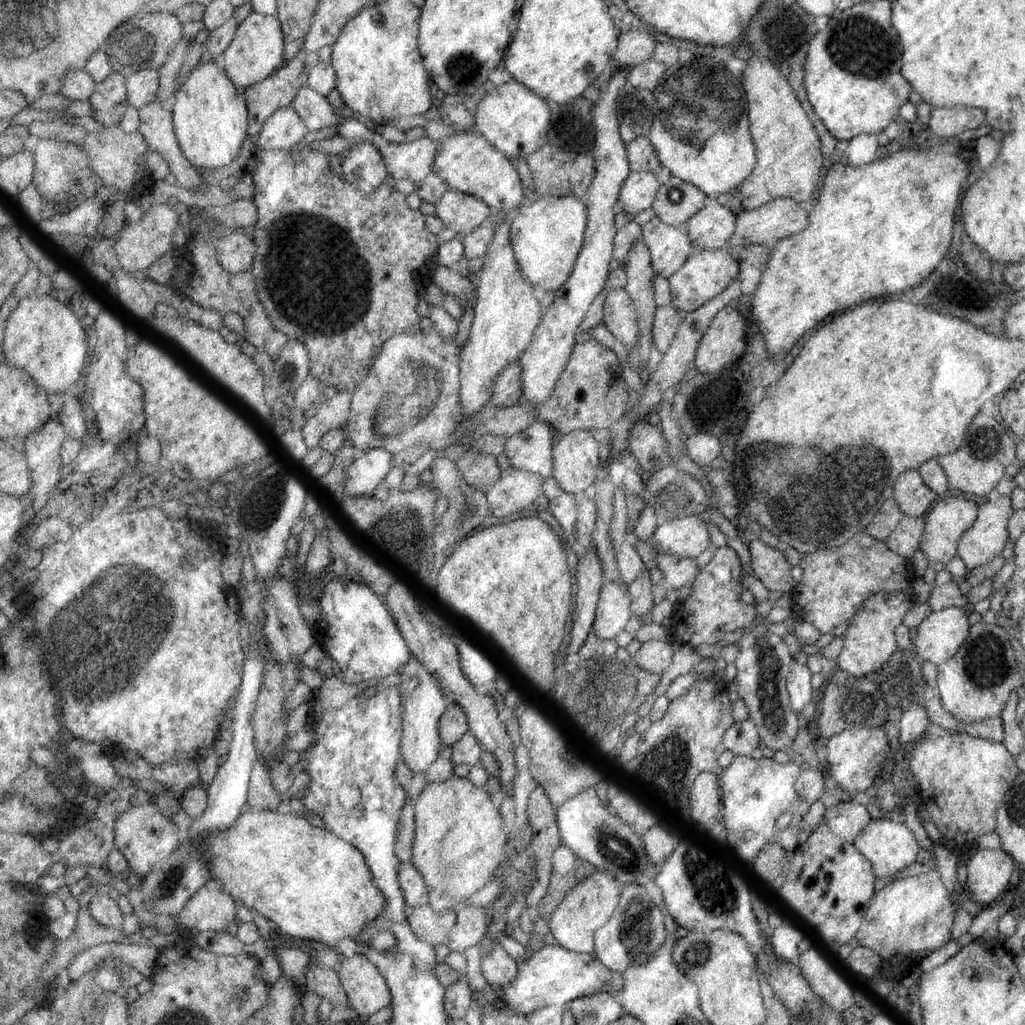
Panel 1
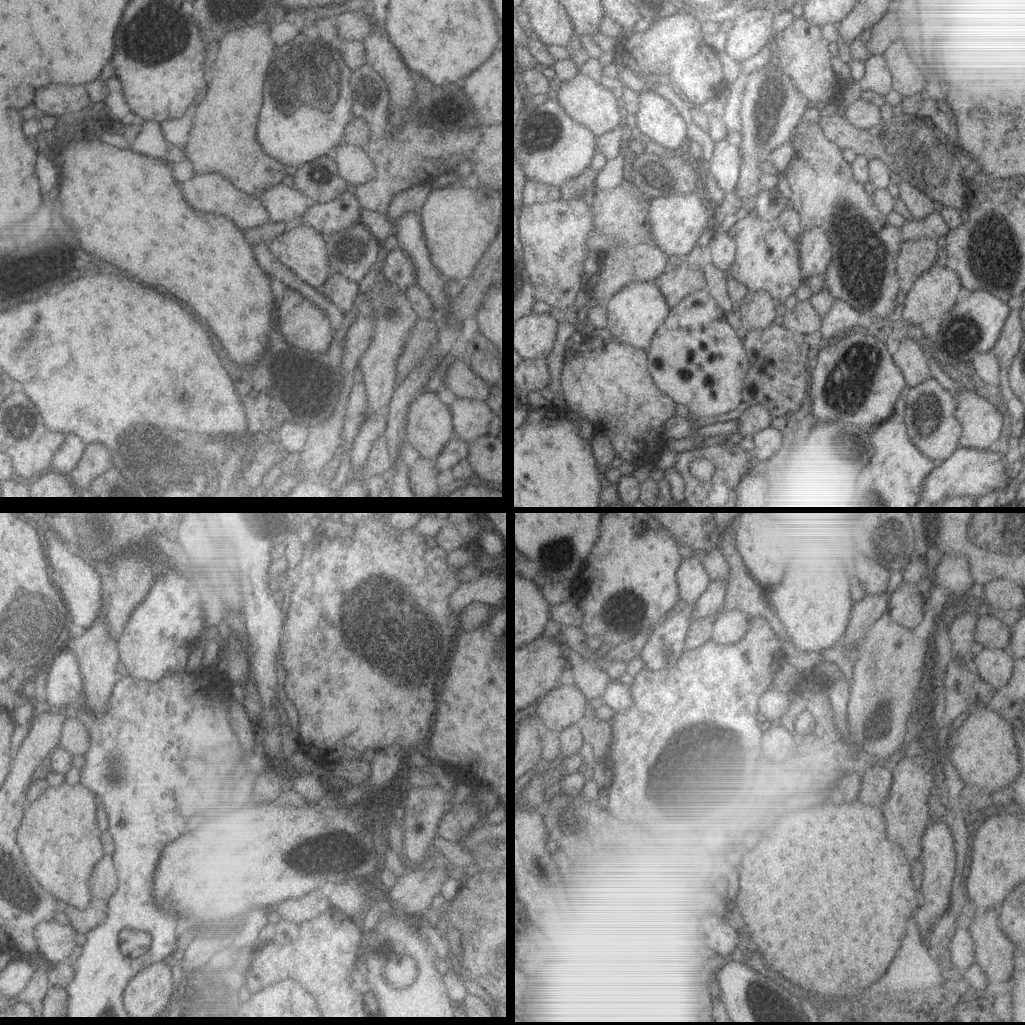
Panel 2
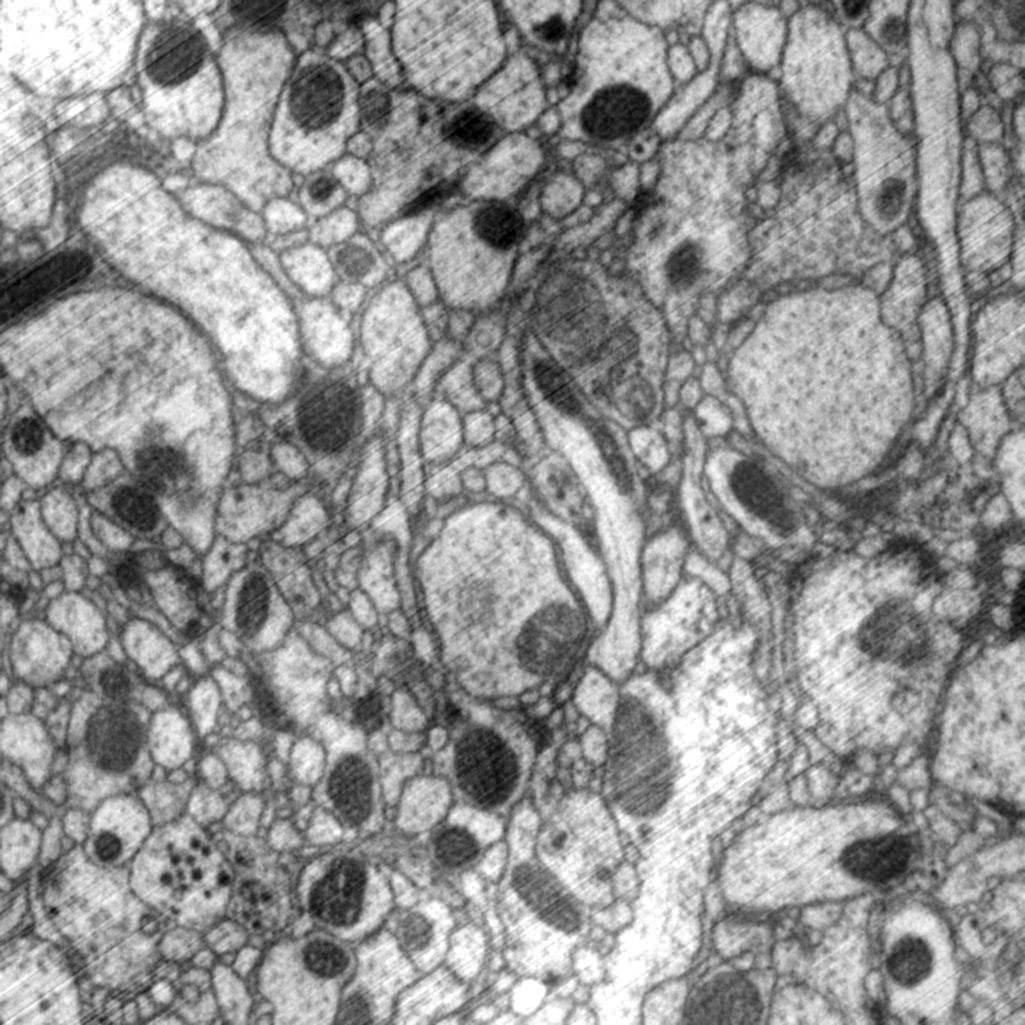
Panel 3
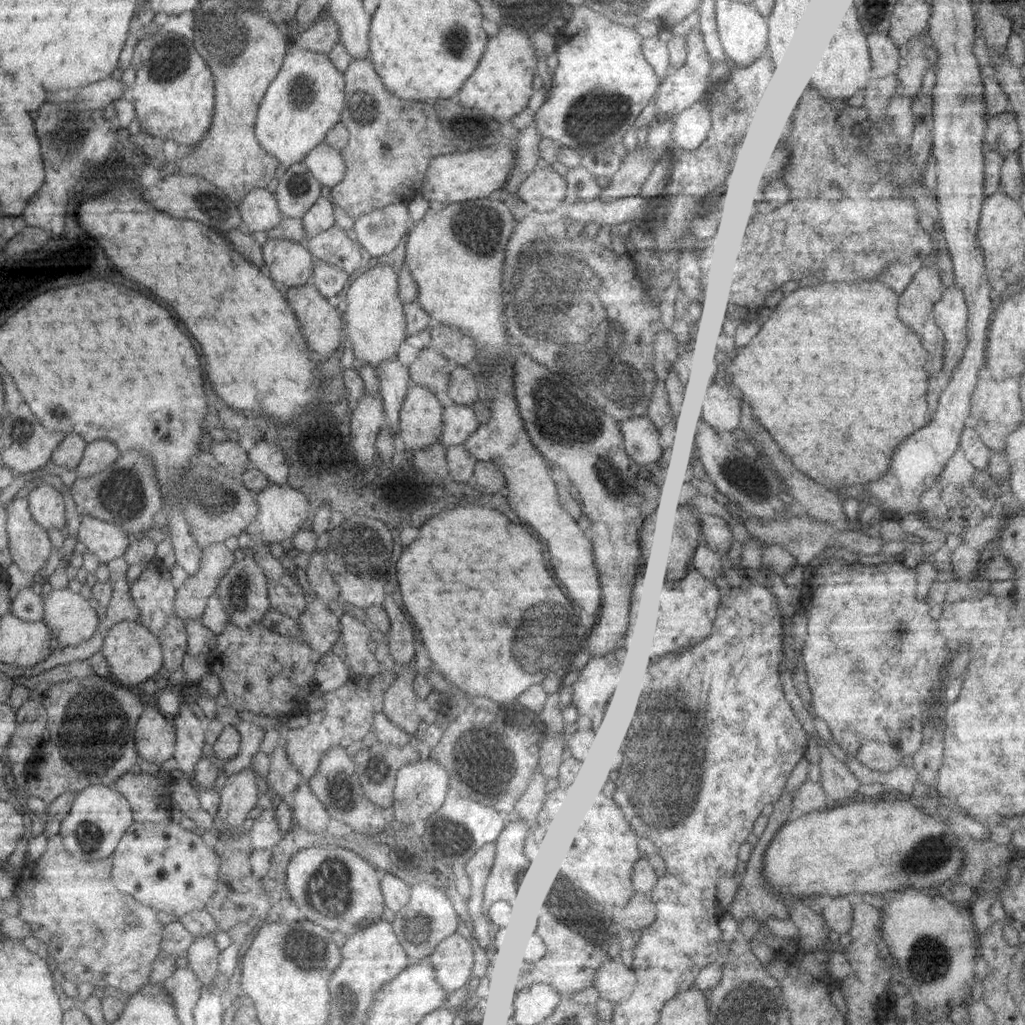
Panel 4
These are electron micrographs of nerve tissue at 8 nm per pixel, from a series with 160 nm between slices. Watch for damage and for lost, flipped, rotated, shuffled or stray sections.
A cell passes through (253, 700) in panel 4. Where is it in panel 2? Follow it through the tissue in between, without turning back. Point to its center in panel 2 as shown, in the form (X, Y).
(866, 245)

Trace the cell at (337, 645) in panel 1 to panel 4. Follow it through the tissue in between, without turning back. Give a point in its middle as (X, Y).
(680, 616)

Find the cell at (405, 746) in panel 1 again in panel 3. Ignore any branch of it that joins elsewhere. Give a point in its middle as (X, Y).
(597, 450)

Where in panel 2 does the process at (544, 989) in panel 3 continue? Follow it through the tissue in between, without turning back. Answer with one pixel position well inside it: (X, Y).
(18, 974)

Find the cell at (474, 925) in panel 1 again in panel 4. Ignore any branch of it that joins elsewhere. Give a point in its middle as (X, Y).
(615, 981)

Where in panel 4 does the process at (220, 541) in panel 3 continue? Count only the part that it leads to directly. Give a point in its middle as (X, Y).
(193, 596)

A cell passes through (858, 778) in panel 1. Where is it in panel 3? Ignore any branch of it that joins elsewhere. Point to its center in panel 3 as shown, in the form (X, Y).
(171, 737)

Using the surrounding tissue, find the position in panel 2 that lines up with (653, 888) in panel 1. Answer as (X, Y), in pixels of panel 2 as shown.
(903, 390)

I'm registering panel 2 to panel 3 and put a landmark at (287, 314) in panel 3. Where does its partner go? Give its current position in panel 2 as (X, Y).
(276, 298)

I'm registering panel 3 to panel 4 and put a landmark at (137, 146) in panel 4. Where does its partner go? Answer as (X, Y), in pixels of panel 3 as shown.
(151, 150)

